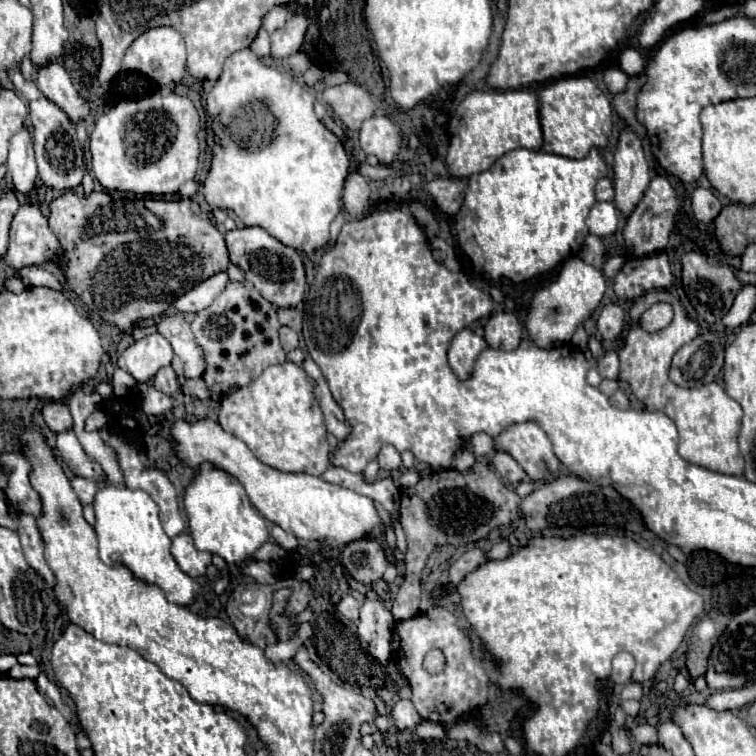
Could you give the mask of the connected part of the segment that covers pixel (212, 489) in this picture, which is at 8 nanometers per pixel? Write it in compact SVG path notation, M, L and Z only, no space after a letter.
M204 463L196 471L194 481L186 489L184 507L196 549L220 555L228 565L248 561L270 539L266 519L252 507L240 481L210 463Z

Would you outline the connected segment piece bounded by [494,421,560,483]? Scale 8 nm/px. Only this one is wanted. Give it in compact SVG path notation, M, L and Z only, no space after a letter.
M514 423L494 441L496 449L510 453L534 483L558 477L560 461L552 451L550 439L536 423Z

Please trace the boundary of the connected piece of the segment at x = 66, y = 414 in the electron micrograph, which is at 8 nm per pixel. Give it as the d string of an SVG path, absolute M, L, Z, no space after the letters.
M52 401L42 409L44 421L50 427L50 431L54 433L62 433L66 429L72 429L72 415L66 403L62 401Z

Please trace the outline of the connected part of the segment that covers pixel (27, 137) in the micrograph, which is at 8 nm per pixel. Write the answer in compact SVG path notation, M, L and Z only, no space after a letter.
M22 127L12 139L10 139L10 153L8 153L8 173L14 179L14 187L30 197L36 189L38 171L36 171L36 159L32 149L32 133L28 127Z

